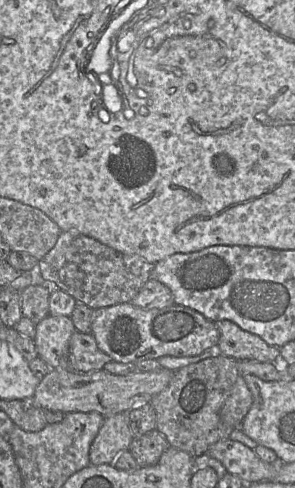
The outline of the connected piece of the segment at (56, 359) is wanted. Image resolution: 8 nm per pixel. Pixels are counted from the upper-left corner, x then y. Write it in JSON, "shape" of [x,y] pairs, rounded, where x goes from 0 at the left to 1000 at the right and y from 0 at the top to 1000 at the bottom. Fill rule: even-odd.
{"shape":[[[163,645],[119,668],[112,701],[129,732],[173,756],[234,756],[234,703],[258,678],[237,650]]]}

